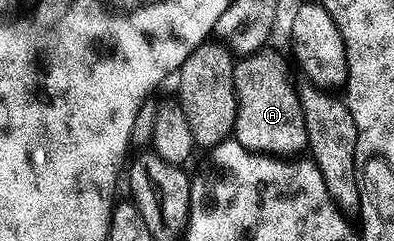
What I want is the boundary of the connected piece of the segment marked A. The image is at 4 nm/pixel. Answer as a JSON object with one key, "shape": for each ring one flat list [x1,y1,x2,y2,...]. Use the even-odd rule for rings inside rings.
{"shape":[[273,49,243,56,234,69,236,129,234,137,248,151,277,157,296,157,307,148,306,121,297,84,288,72,289,60]]}

